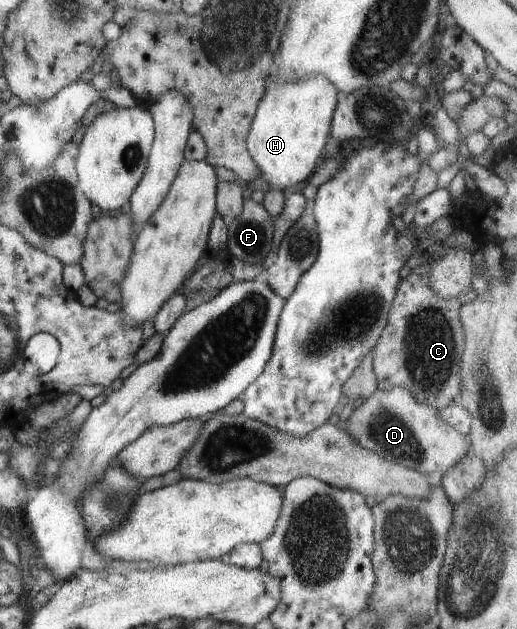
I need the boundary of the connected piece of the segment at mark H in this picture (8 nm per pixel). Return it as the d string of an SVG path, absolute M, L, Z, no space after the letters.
M271 73L246 140L246 149L259 177L262 176L271 189L288 193L308 183L319 167L317 159L322 157L326 146L337 95L337 89L321 74L297 82L281 82Z

